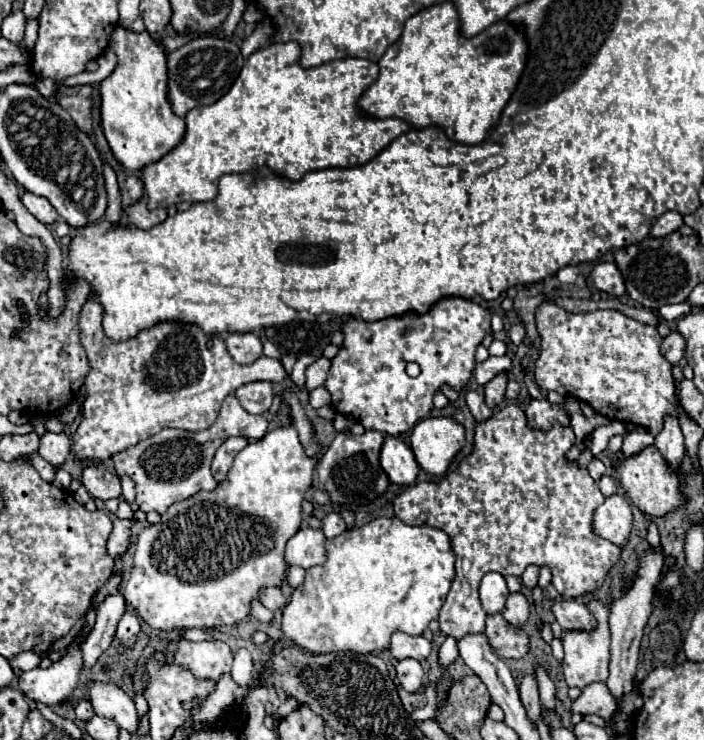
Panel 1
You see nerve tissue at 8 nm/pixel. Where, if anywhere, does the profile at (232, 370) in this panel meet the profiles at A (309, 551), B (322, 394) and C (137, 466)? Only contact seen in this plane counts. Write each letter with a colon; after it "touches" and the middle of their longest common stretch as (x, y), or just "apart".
A: apart
B: apart
C: touches (175, 427)

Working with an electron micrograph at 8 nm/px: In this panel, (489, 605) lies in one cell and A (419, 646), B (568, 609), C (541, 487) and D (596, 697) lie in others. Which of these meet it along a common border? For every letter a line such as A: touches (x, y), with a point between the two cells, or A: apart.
A: apart
B: apart
C: touches (478, 587)
D: apart

